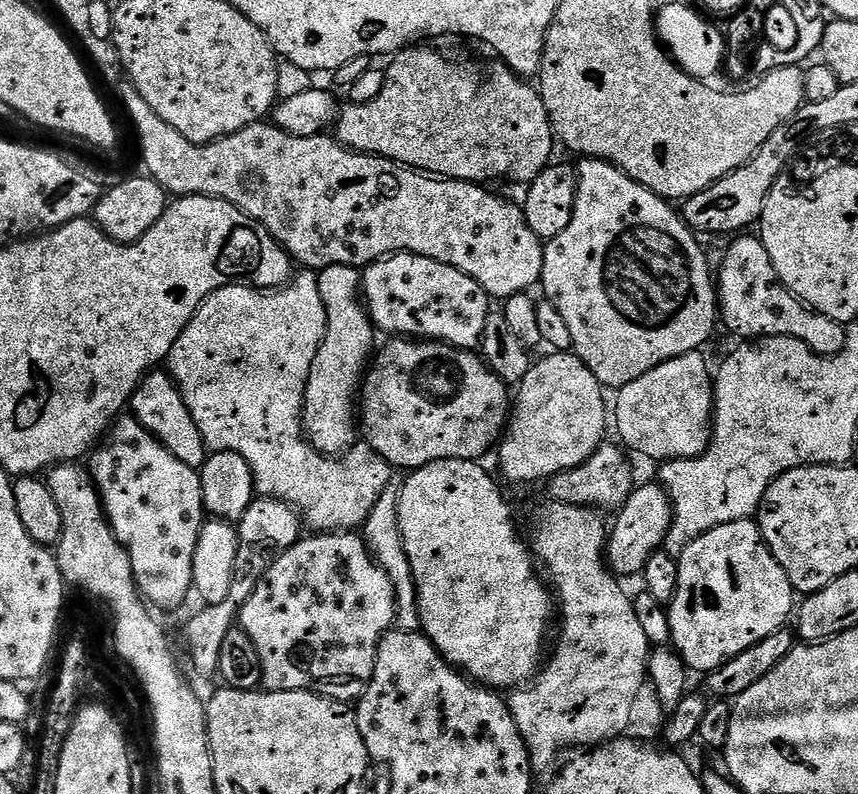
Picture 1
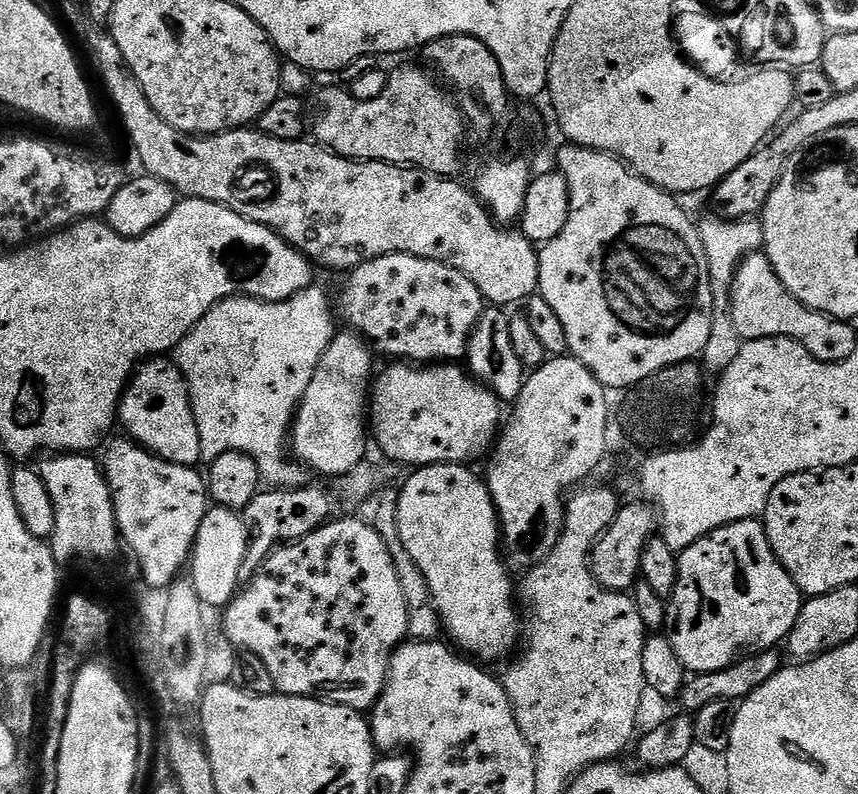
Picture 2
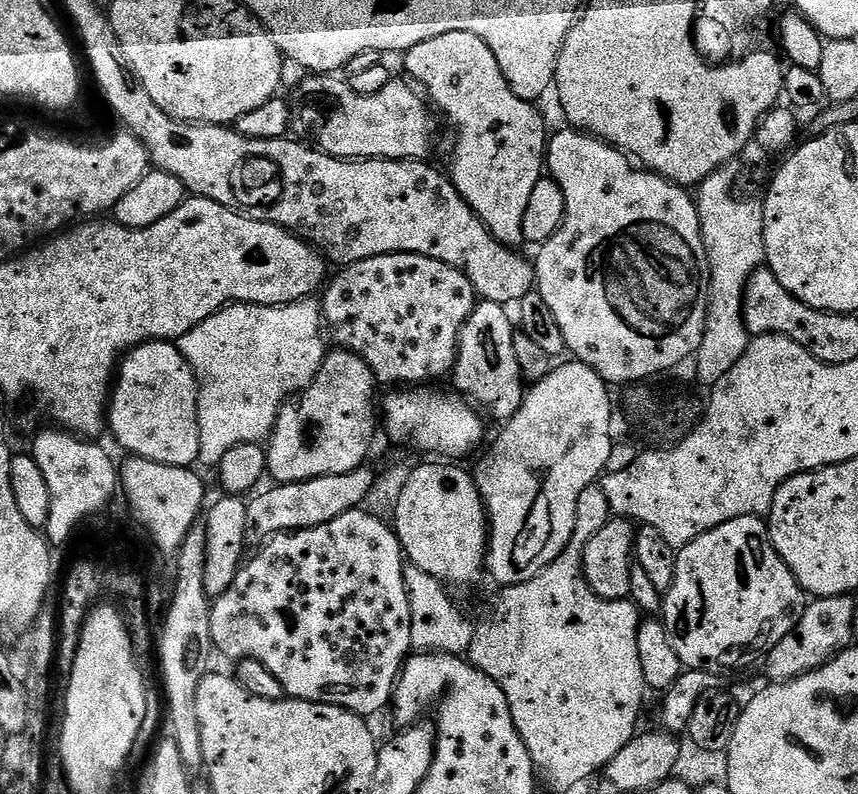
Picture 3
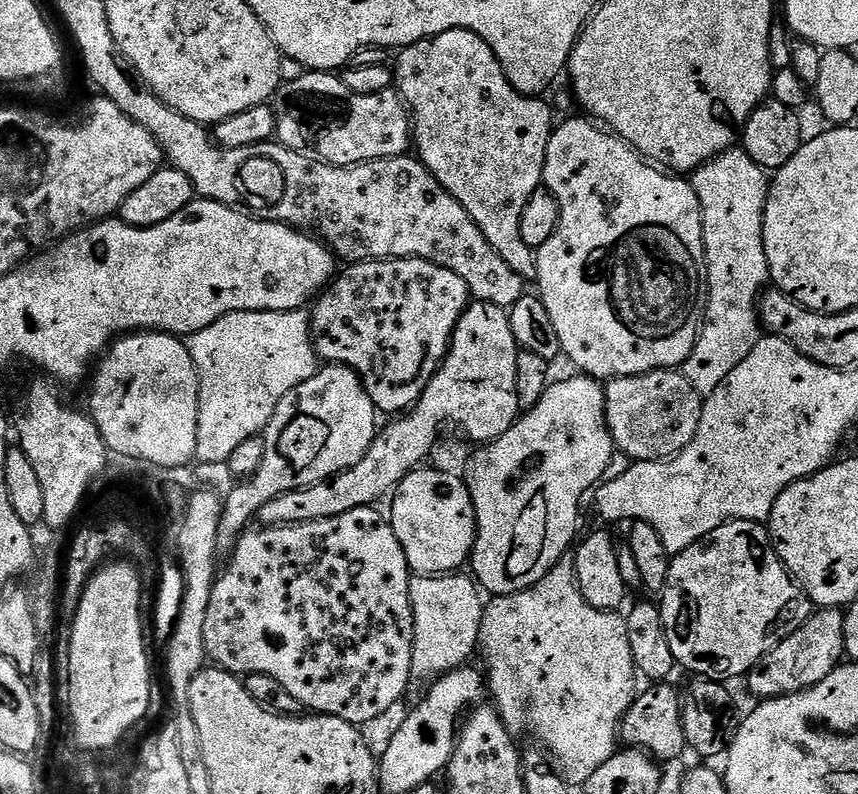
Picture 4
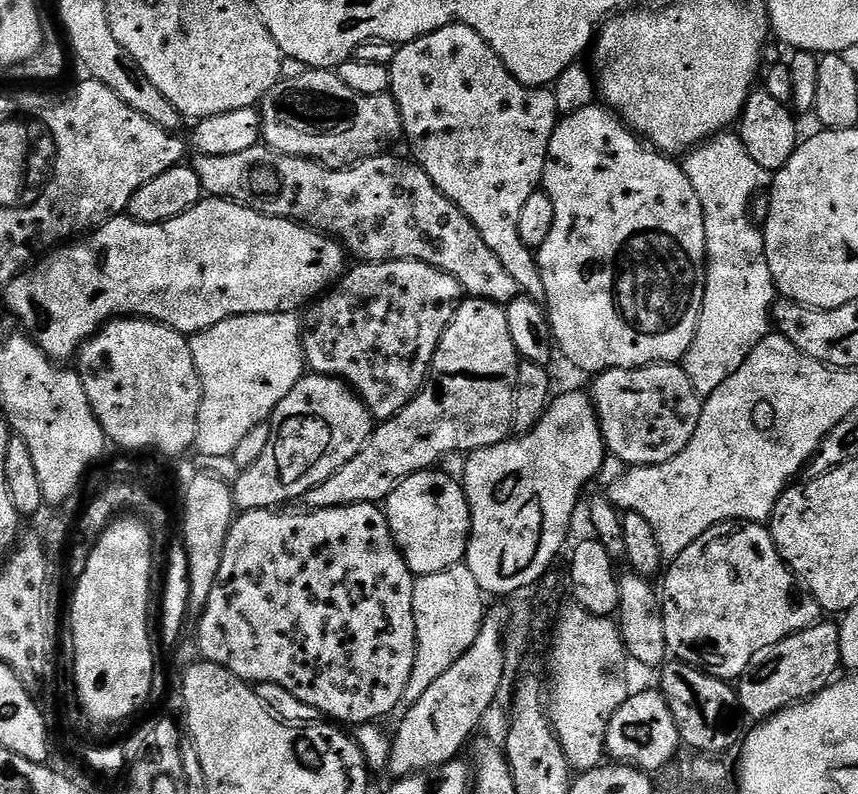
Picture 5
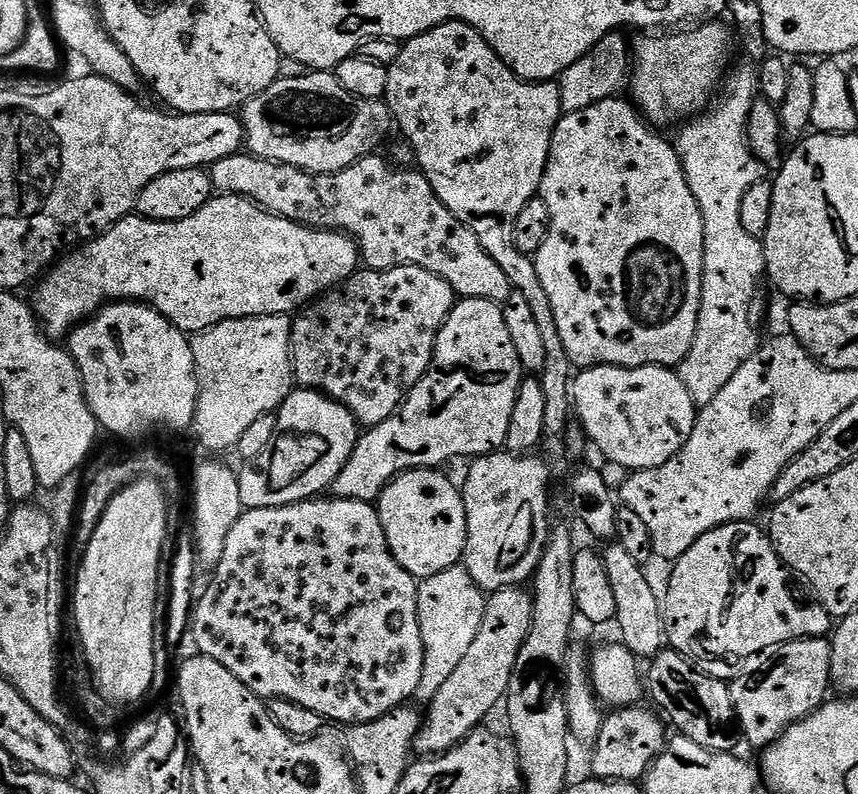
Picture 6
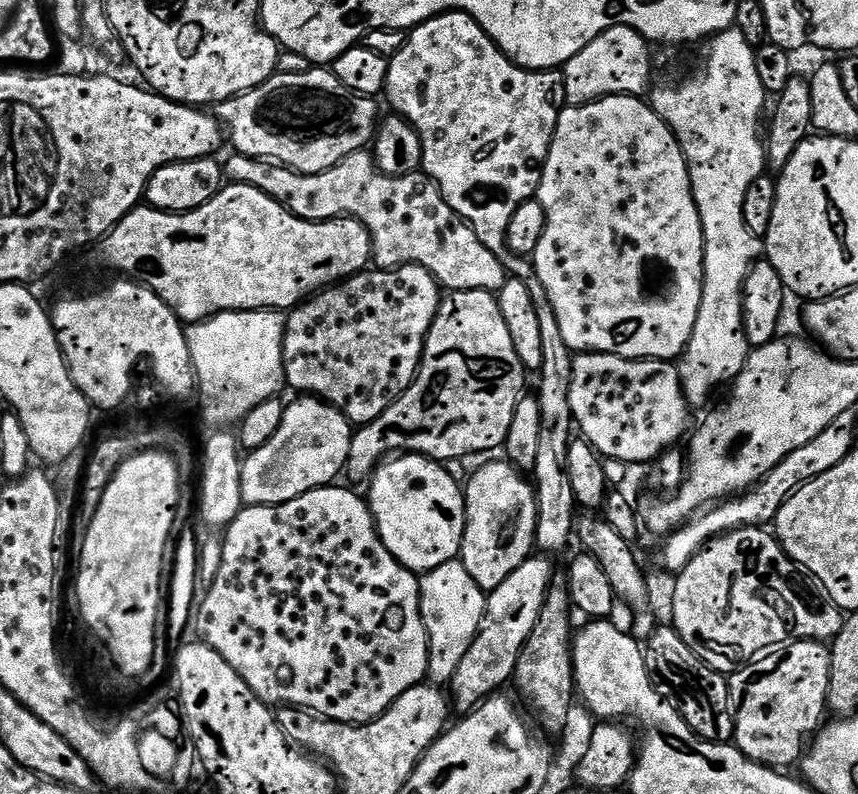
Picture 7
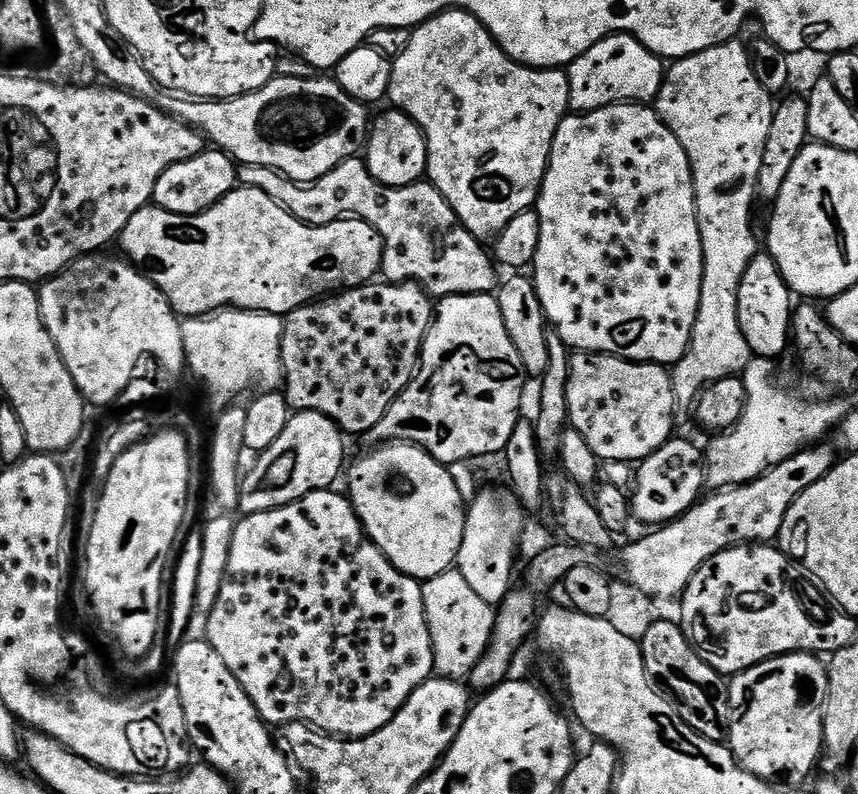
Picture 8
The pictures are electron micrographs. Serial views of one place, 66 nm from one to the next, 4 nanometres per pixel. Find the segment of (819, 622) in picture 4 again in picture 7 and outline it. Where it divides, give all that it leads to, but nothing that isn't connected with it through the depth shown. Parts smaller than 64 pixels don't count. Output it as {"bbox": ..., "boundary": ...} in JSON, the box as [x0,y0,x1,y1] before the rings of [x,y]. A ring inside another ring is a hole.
{"bbox":[734,638,832,770],"boundary":[[[800,638],[792,643],[796,642],[797,644],[792,644],[785,650],[785,660],[773,672],[758,677],[745,690],[744,697],[740,700],[740,708],[738,704],[734,712],[736,747],[746,758],[750,758],[755,764],[763,764],[765,768],[788,770],[791,764],[799,765],[810,737],[821,727],[820,719],[823,718],[824,712],[826,713],[830,666],[832,665],[832,653],[829,645],[811,638]]]}

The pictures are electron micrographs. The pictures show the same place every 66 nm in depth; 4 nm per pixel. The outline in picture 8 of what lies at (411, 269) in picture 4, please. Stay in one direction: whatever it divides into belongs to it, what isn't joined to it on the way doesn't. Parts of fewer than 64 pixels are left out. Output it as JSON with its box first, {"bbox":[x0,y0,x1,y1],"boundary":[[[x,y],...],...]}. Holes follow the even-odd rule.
{"bbox":[280,282,433,434],"boundary":[[[369,282],[295,308],[284,317],[280,343],[284,367],[282,391],[288,398],[288,407],[296,412],[317,412],[328,416],[345,434],[371,433],[415,376],[420,347],[433,319],[433,301],[415,282]]]}

